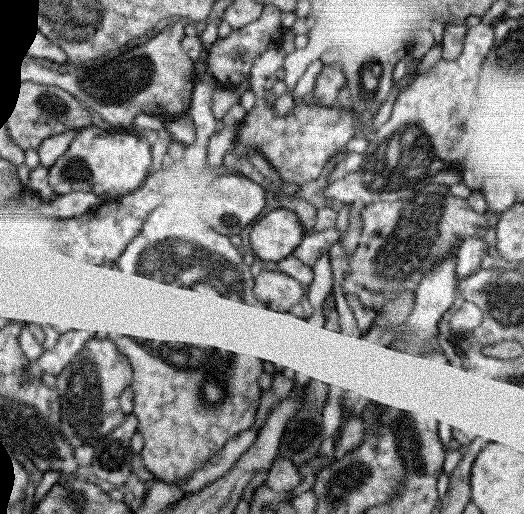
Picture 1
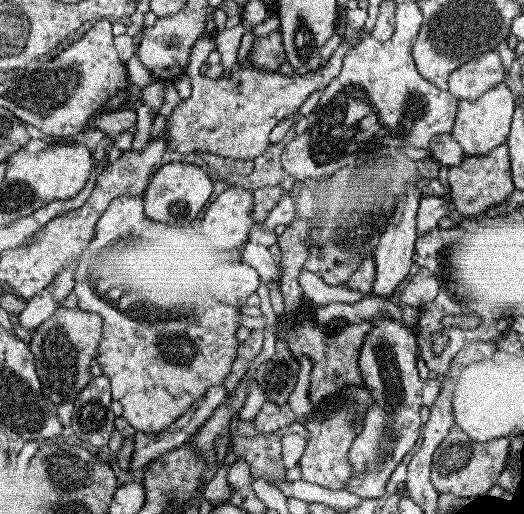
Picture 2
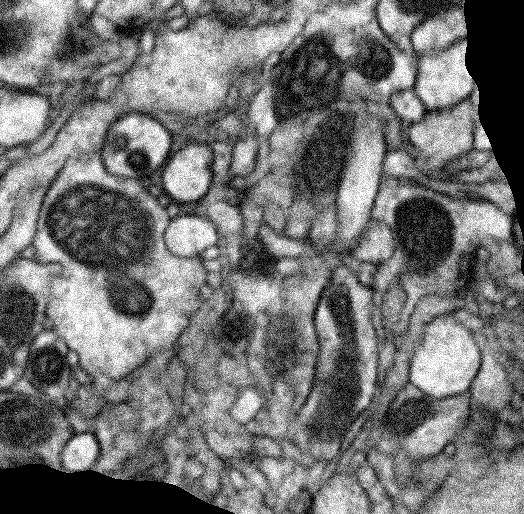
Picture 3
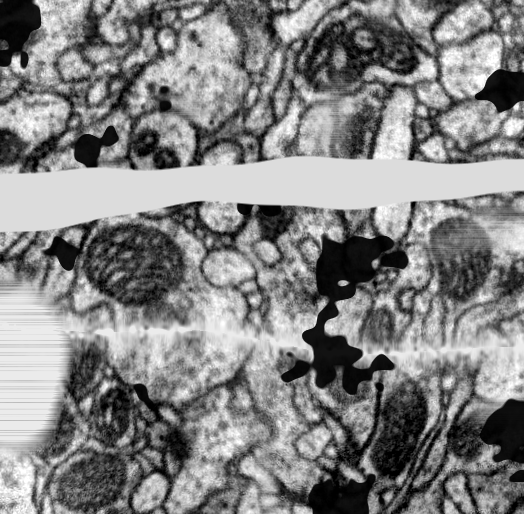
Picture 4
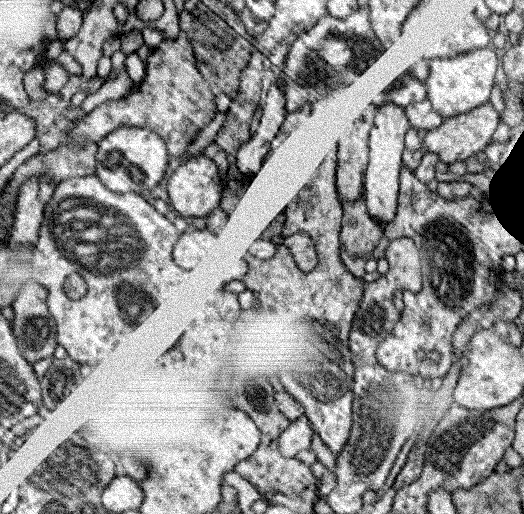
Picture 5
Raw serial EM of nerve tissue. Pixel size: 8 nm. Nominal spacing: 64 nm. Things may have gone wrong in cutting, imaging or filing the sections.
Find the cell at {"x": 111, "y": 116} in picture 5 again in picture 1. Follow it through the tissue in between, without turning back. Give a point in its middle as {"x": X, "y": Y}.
{"x": 297, "y": 146}

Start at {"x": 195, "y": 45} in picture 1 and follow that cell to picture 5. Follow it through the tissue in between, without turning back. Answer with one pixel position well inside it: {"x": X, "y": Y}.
{"x": 69, "y": 21}

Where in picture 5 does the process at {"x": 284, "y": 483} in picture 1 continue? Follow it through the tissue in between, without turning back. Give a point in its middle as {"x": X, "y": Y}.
{"x": 292, "y": 409}

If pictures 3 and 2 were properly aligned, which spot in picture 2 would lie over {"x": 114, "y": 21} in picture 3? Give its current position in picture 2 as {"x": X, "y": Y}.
{"x": 151, "y": 71}

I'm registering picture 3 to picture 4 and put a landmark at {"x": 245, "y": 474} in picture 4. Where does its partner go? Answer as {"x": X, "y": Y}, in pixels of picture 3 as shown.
{"x": 176, "y": 446}

